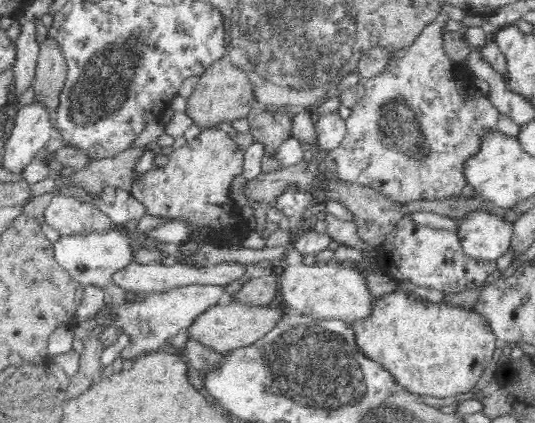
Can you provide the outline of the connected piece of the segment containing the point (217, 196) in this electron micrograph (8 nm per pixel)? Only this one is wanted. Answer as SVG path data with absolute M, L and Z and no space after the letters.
M217 128L205 129L196 139L186 142L177 149L168 151L168 161L165 167L153 168L144 173L143 177L135 180L131 193L140 203L145 205L147 214L153 217L162 217L165 221L181 217L189 220L195 230L202 232L209 230L215 234L211 243L216 245L239 245L240 233L247 231L246 222L241 212L230 200L230 184L242 173L244 150L235 143L224 130Z

